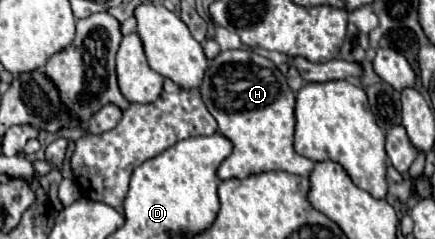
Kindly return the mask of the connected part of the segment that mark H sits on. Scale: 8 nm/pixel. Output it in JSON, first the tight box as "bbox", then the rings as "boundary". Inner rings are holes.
{"bbox":[201,50,315,180],"boundary":[[[223,50],[217,58],[209,62],[209,68],[205,72],[203,84],[201,84],[201,96],[205,100],[207,110],[219,124],[219,132],[227,136],[233,142],[233,152],[229,158],[225,158],[217,170],[217,176],[221,180],[227,178],[247,178],[251,174],[271,172],[271,170],[283,170],[295,176],[309,176],[315,162],[311,162],[305,156],[299,156],[293,150],[293,132],[295,132],[295,92],[287,86],[287,78],[277,70],[277,66],[265,58],[255,54],[253,50]]]}

